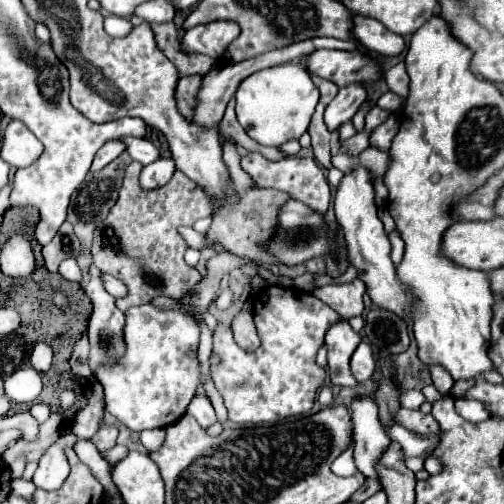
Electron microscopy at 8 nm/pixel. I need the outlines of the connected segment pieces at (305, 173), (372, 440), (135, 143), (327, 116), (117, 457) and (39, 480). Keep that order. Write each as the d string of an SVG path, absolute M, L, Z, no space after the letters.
M248 153L246 157L242 157L240 167L252 177L256 187L286 191L293 199L304 202L322 216L328 213L330 197L332 197L330 185L326 181L324 169L316 163L316 159L312 159L312 157L284 157L280 161L270 161L266 157L262 157L260 153Z
M354 397L350 403L354 421L354 459L364 477L376 477L372 461L384 453L388 435L378 419L378 405L372 397Z
M122 137L120 139L126 145L126 151L132 159L140 161L142 165L154 163L156 159L160 159L160 151L152 145L152 141L148 139L136 139L136 137Z
M362 85L342 87L324 111L324 123L328 131L336 131L342 123L350 121L364 101L366 101L366 91Z
M116 444L112 449L103 453L102 457L109 463L109 465L113 465L123 459L127 453L128 449L126 447Z
M64 435L60 437L56 443L52 443L44 455L40 457L40 465L32 477L34 485L44 489L44 491L52 491L52 489L60 489L70 473L70 465L66 459L66 449L72 447L76 443L76 435Z

